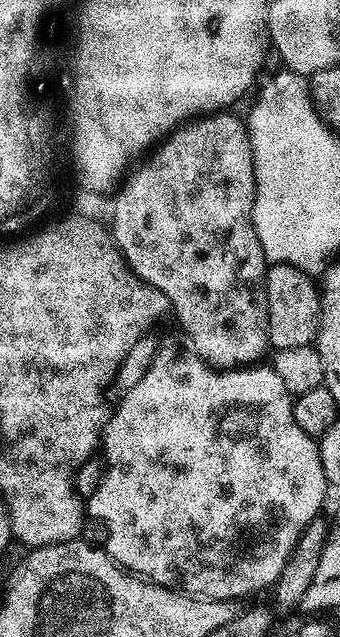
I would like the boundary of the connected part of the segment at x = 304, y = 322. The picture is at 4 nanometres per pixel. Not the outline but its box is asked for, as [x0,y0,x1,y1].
[266,264,322,351]

